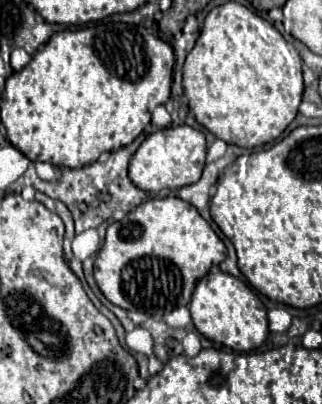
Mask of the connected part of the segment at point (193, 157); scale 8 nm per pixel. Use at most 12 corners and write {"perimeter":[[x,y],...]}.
{"perimeter":[[190,126],[150,134],[128,176],[144,192],[196,184],[204,134]]}

